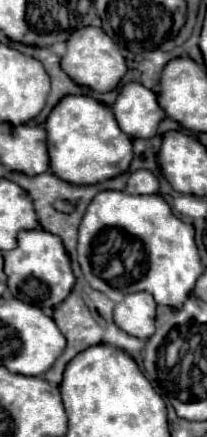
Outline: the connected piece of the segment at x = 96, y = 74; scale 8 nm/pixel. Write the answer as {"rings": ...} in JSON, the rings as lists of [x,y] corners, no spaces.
{"rings":[[[86,26],[86,30],[76,30],[66,42],[68,50],[62,56],[62,70],[80,86],[86,86],[94,92],[110,92],[118,86],[126,74],[126,62],[120,54],[120,45],[114,42],[102,28]]]}

